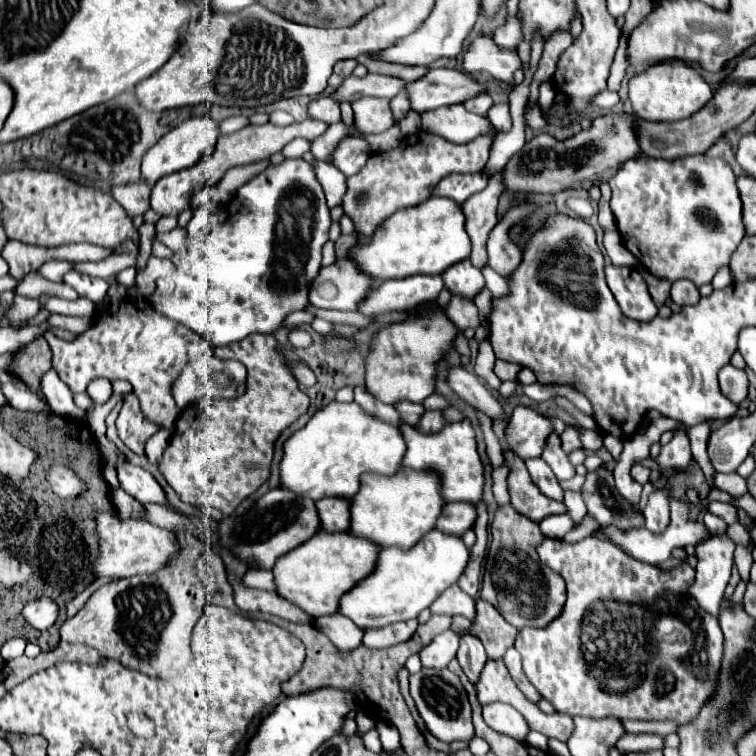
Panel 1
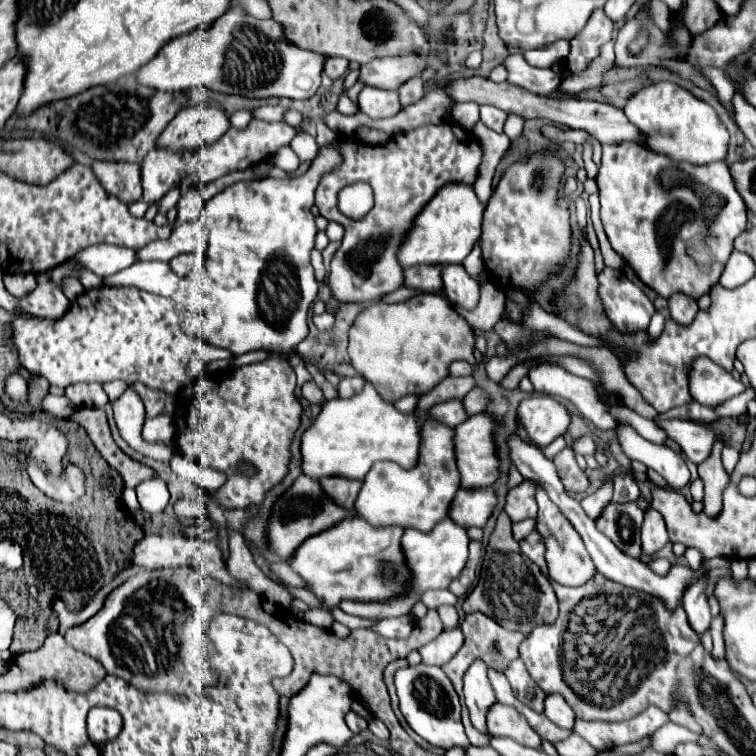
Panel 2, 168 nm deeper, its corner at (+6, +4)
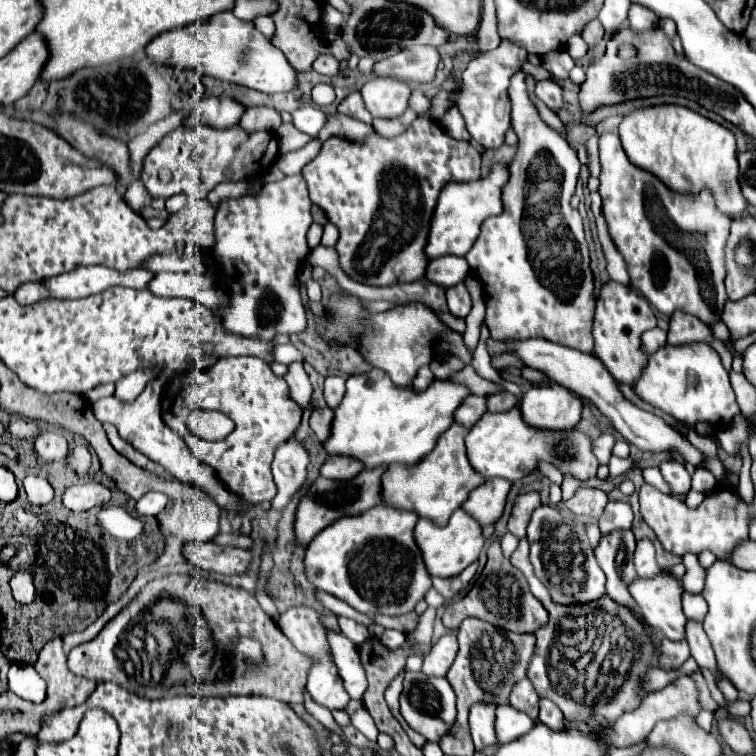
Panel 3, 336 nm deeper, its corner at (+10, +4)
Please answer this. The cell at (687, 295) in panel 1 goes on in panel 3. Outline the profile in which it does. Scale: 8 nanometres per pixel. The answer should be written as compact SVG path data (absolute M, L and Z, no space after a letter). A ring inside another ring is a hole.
M676 310L670 316L668 344L680 346L680 344L688 344L688 342L706 342L711 345L720 355L724 368L728 372L731 371L733 356L722 341L712 336L710 326L692 314L684 314L684 312Z

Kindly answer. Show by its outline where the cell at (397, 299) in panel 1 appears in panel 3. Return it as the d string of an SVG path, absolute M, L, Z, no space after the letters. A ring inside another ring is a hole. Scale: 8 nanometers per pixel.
M440 256L430 260L424 278L428 278L430 282L442 286L442 288L450 288L454 284L460 284L466 276L466 272L470 270L468 262L464 258L456 258L456 256Z

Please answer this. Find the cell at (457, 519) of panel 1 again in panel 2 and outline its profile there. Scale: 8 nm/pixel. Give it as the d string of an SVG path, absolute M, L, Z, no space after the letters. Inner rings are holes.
M484 486L476 490L458 490L448 516L460 526L478 526L484 528L486 520L492 516L498 504L498 496L494 486Z

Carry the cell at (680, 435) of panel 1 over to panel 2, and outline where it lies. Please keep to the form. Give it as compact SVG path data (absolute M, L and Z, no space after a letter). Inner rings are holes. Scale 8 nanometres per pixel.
M622 424L618 428L618 440L620 440L624 452L628 454L628 458L644 462L648 468L656 470L660 476L666 478L670 488L680 490L690 482L690 470L688 470L684 458L680 454L672 452L670 448L644 440L628 424Z

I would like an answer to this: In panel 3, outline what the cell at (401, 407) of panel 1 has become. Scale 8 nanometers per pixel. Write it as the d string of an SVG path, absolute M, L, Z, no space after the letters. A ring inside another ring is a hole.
M452 424L436 442L434 450L424 456L416 466L388 466L382 474L380 484L380 500L384 506L396 510L408 510L434 522L436 526L446 526L450 514L462 506L468 494L482 484L482 478L468 466L464 436L468 428L460 424Z

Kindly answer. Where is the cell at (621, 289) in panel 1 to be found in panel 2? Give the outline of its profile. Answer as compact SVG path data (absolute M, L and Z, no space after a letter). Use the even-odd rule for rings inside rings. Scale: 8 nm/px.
M604 268L598 274L598 296L602 300L604 316L616 326L616 330L632 334L648 328L654 304L646 294L632 284L622 270Z

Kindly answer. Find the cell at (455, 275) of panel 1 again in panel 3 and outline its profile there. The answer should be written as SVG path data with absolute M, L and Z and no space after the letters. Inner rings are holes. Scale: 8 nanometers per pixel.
M464 284L450 286L446 290L446 298L448 298L448 308L452 310L452 314L456 314L456 316L468 316L470 308L472 308L472 300L470 300L470 294L468 294L468 290L466 290Z

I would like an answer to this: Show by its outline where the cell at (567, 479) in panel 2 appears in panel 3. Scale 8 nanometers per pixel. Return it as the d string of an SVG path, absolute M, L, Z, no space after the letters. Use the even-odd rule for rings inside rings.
M580 488L576 490L576 494L564 502L566 508L574 514L580 516L590 516L590 518L598 518L604 510L604 506L608 504L608 496L598 490L598 488Z

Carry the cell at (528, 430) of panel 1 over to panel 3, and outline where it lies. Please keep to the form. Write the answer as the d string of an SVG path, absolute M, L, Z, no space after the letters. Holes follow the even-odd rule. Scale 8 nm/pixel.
M550 384L528 390L522 398L522 418L536 430L572 430L582 414L582 402L568 388Z

